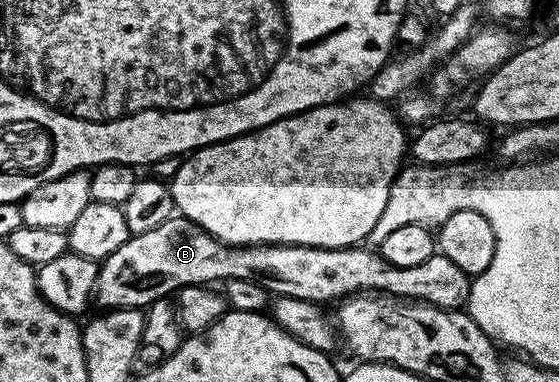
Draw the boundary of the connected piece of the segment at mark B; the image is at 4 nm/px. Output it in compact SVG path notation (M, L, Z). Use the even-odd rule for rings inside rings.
M174 215L168 217L163 223L159 223L159 227L155 227L152 231L145 231L143 233L134 233L125 240L123 247L119 247L119 251L115 251L104 261L100 262L97 270L97 287L95 290L95 301L102 306L102 310L108 311L111 309L140 309L144 310L146 307L153 307L157 304L156 301L160 297L176 294L177 290L182 289L185 285L203 285L208 286L210 283L224 283L231 279L245 279L256 281L263 288L269 290L270 294L278 297L294 297L295 299L307 300L316 303L326 303L325 301L333 301L332 303L340 302L346 297L364 294L366 291L376 291L381 295L388 295L390 297L400 297L411 301L425 301L428 305L437 305L440 309L456 309L460 310L462 307L469 304L469 286L471 278L468 273L463 271L463 267L458 267L455 263L451 263L451 259L435 255L431 259L426 259L424 263L419 263L419 267L395 267L391 263L387 263L381 258L380 252L374 251L373 253L366 247L350 247L348 249L320 249L319 247L311 247L310 245L242 245L240 247L235 245L224 245L219 239L215 239L203 227L199 227L191 219Z

